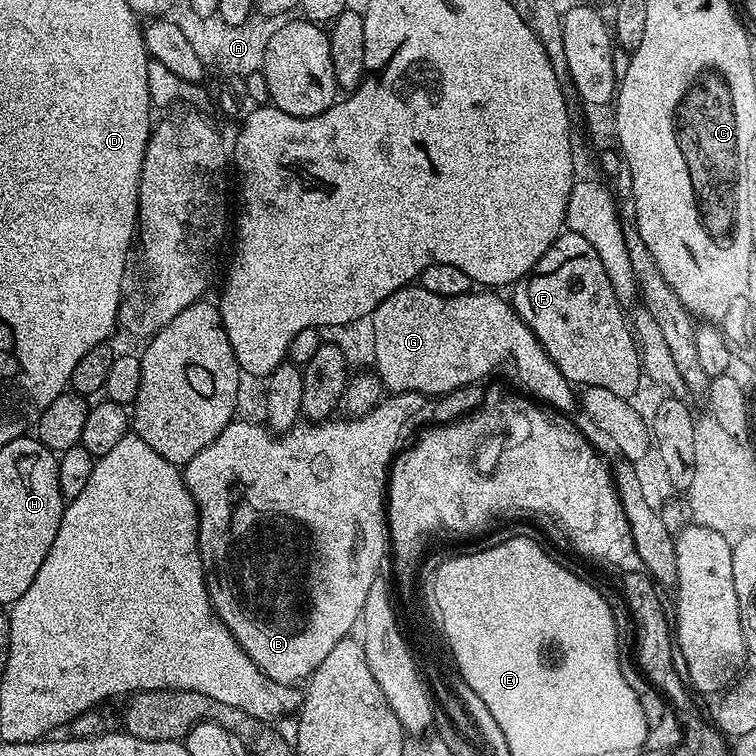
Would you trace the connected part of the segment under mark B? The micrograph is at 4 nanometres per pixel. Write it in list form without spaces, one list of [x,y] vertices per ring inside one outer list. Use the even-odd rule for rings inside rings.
[[[397,392],[385,395],[374,410],[365,416],[355,418],[329,418],[319,422],[297,422],[289,432],[273,434],[263,423],[255,424],[252,420],[233,419],[231,424],[206,446],[194,458],[190,458],[188,464],[183,465],[182,475],[190,494],[196,503],[196,513],[200,515],[200,530],[198,540],[200,542],[200,559],[209,569],[220,568],[224,563],[240,564],[244,569],[240,572],[240,588],[244,593],[240,600],[236,596],[223,596],[222,593],[211,593],[212,606],[220,621],[234,634],[234,638],[246,650],[246,654],[262,669],[269,678],[279,684],[291,684],[300,686],[305,683],[318,666],[338,646],[338,642],[345,639],[351,633],[354,624],[361,619],[360,606],[363,603],[365,592],[370,591],[373,585],[373,573],[379,563],[380,555],[389,555],[390,541],[388,539],[388,513],[386,511],[386,493],[388,490],[388,478],[393,460],[401,451],[400,439],[404,436],[404,427],[416,416],[416,411],[426,404],[425,397],[418,392]]]

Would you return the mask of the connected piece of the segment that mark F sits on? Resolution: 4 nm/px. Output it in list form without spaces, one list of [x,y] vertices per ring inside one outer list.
[[[561,232],[528,274],[511,285],[510,292],[512,307],[534,330],[554,366],[571,384],[635,397],[642,369],[634,328],[624,317],[625,305],[614,294],[614,286],[610,286],[602,258],[582,234]]]

